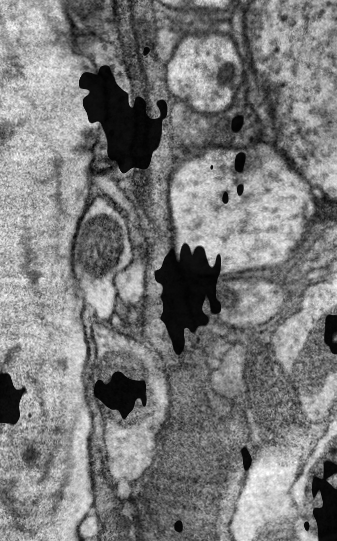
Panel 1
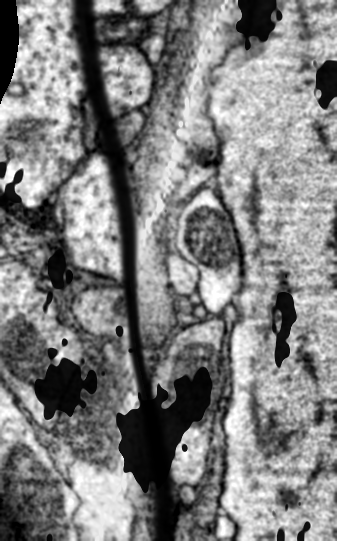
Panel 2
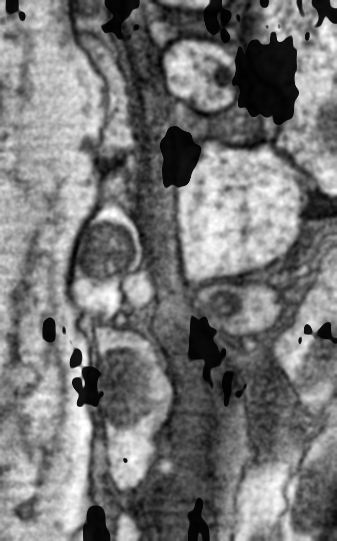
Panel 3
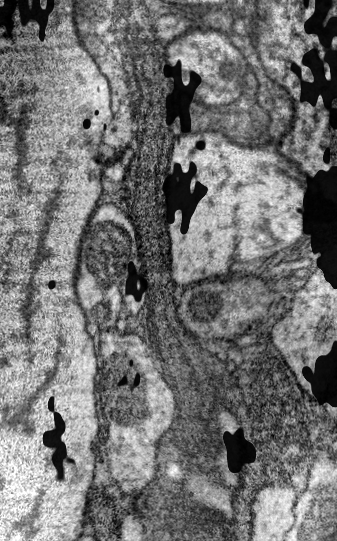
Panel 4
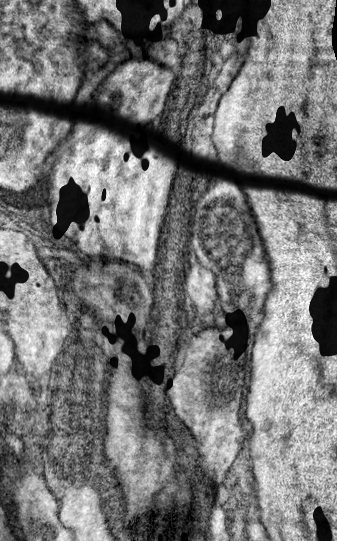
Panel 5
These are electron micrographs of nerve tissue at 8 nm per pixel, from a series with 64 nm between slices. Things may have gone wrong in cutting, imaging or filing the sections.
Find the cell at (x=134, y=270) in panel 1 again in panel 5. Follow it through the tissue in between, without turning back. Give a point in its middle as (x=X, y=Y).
(x=202, y=285)

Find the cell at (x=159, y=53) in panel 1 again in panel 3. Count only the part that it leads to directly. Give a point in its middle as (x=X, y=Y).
(x=162, y=33)

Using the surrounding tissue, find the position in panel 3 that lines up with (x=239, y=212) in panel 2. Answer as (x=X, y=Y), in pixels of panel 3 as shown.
(x=70, y=223)

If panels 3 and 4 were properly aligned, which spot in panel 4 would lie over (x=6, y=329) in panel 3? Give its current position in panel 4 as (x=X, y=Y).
(x=19, y=328)

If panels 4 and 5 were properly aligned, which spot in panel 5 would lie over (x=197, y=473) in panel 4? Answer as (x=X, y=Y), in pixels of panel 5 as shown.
(x=160, y=459)

